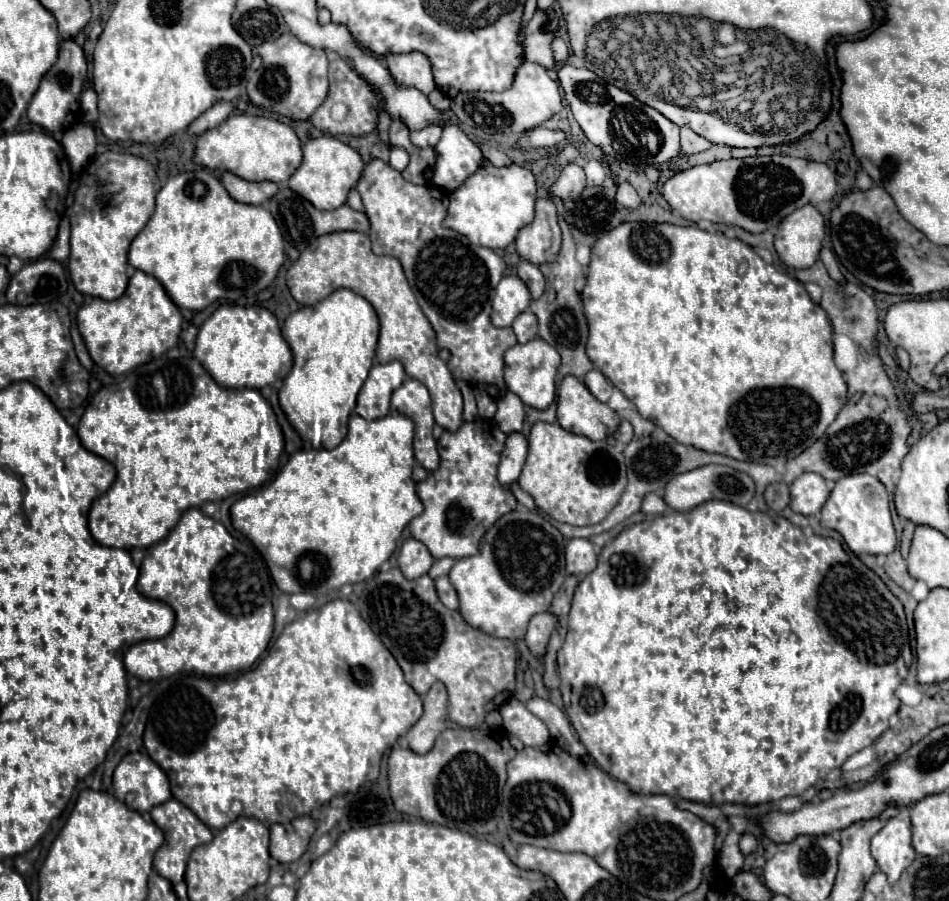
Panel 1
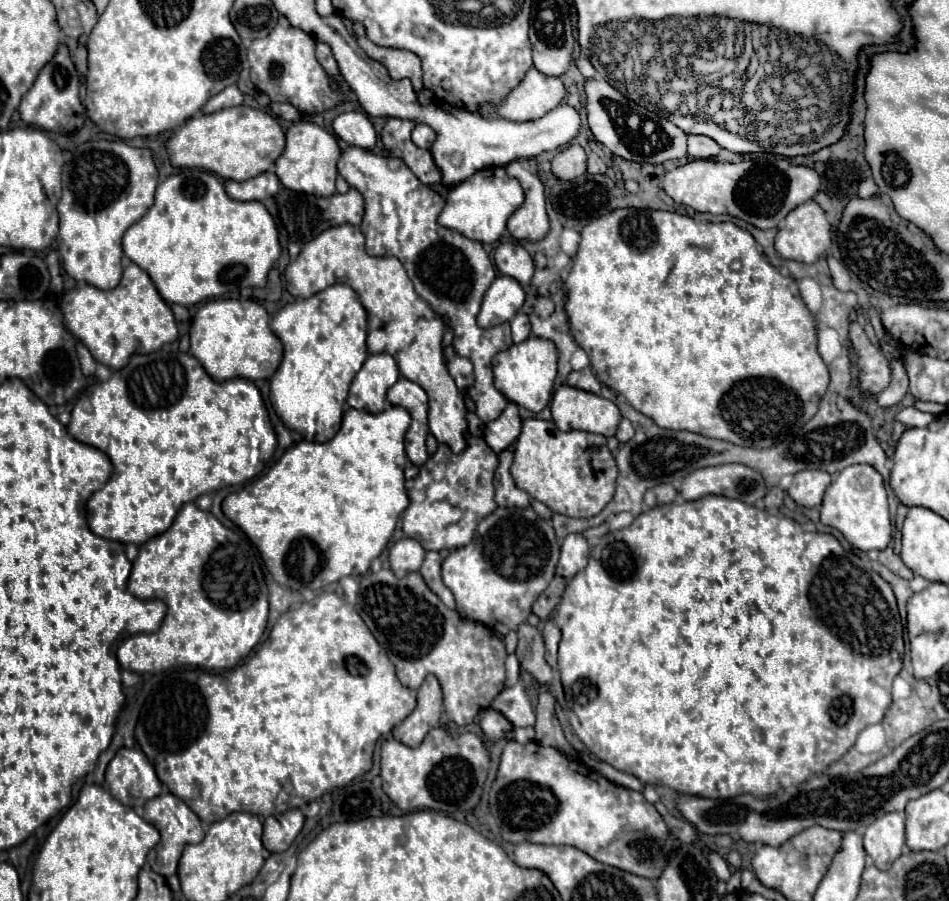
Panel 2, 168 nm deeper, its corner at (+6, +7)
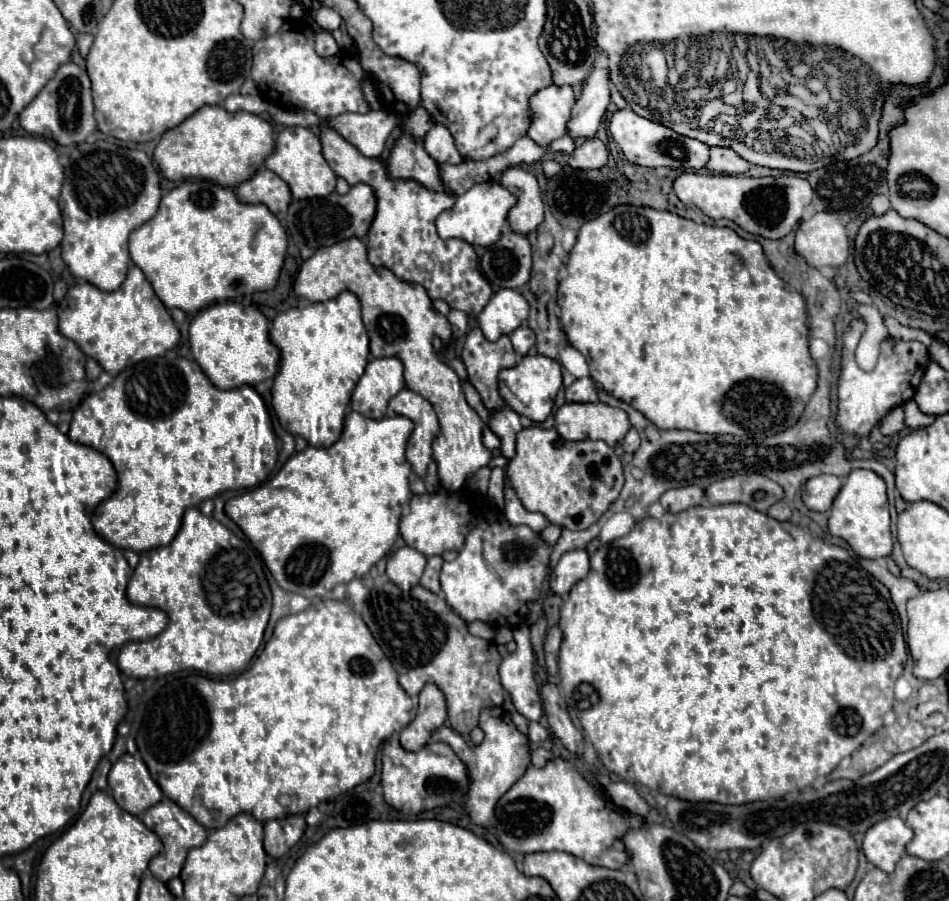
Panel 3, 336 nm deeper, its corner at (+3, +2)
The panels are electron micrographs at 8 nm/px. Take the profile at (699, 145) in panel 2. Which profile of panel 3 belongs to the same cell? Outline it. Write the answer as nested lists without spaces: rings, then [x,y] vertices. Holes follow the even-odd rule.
[[[712,147],[708,169],[714,173],[728,173],[728,175],[742,175],[750,169],[750,163],[742,159],[728,147]]]

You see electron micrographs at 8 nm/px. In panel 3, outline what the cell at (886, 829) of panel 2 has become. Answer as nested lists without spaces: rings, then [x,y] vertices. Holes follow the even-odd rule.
[[[888,817],[874,823],[862,843],[866,859],[878,869],[892,873],[898,859],[906,851],[906,843],[912,839],[912,829],[900,817]]]

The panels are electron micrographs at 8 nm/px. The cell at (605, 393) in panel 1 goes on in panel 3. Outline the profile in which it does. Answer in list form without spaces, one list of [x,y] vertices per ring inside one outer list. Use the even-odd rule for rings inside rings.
[[[590,377],[576,379],[568,389],[566,389],[566,401],[568,403],[598,403],[596,389]]]

